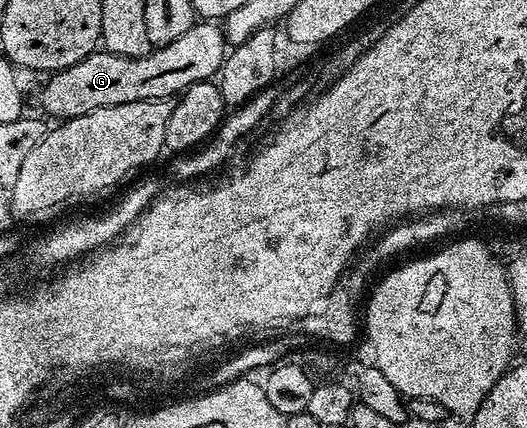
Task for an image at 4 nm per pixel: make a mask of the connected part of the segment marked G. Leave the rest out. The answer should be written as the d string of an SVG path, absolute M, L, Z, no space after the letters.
M198 20L192 28L188 28L188 32L184 32L184 36L180 36L180 40L172 40L166 46L151 49L150 53L142 58L125 58L109 52L95 52L83 62L51 73L47 77L50 79L47 80L46 87L42 90L42 106L52 117L58 118L54 120L65 120L84 116L96 108L108 108L116 104L170 100L193 83L213 79L221 71L222 61L226 59L227 53L228 43L223 27L214 20Z

